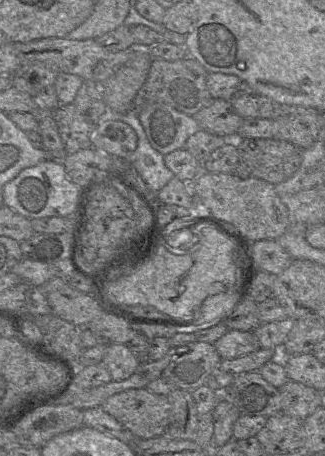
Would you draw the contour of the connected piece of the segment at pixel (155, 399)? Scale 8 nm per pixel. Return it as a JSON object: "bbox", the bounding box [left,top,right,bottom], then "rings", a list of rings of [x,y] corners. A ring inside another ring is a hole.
{"bbox":[101,388,172,439],"rings":[[[147,388],[129,389],[110,396],[101,409],[113,416],[138,439],[150,439],[165,434],[172,409],[166,395],[156,394]]]}

